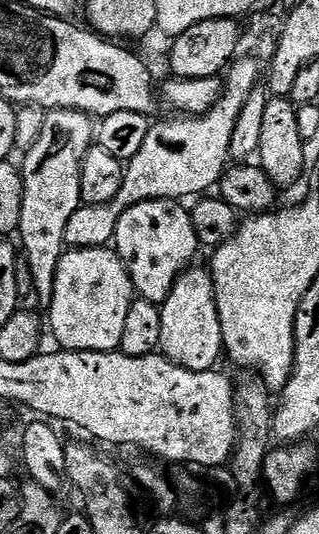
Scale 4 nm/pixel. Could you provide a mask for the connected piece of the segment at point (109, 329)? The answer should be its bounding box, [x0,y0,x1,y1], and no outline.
[47,248,134,353]

